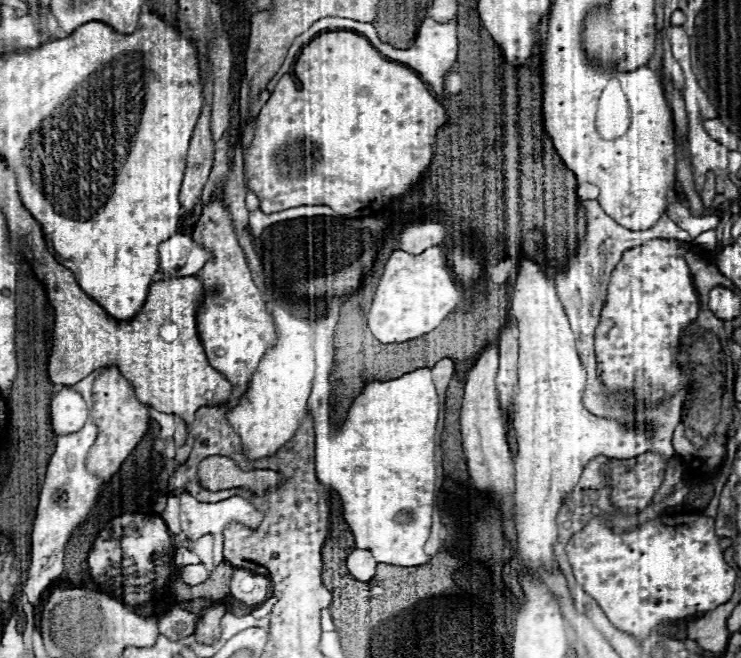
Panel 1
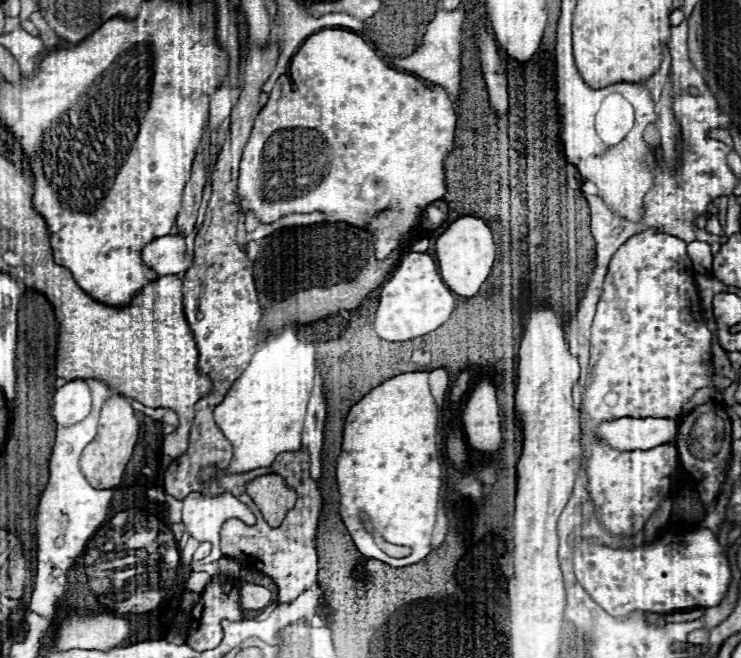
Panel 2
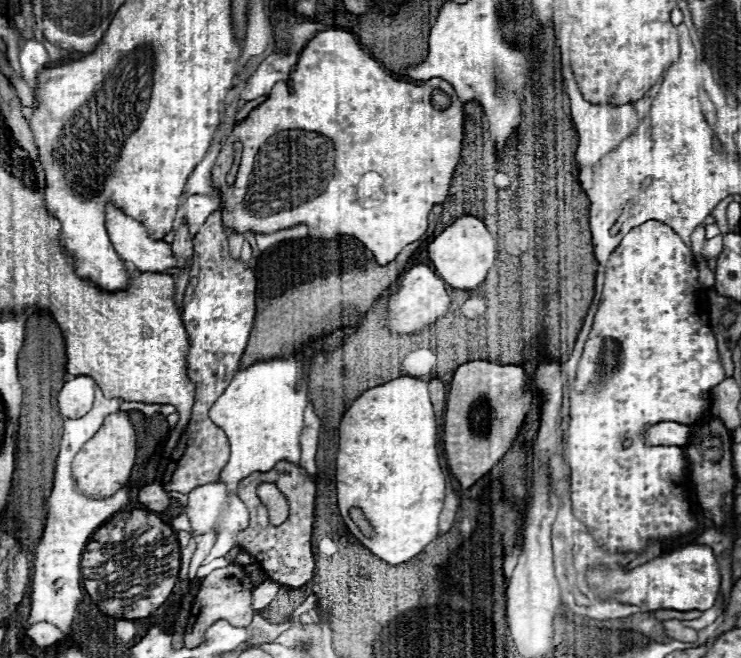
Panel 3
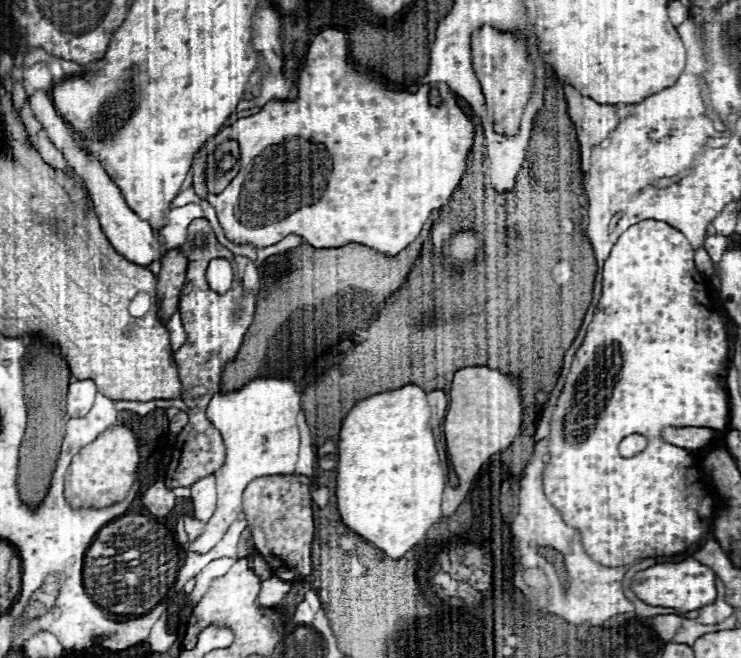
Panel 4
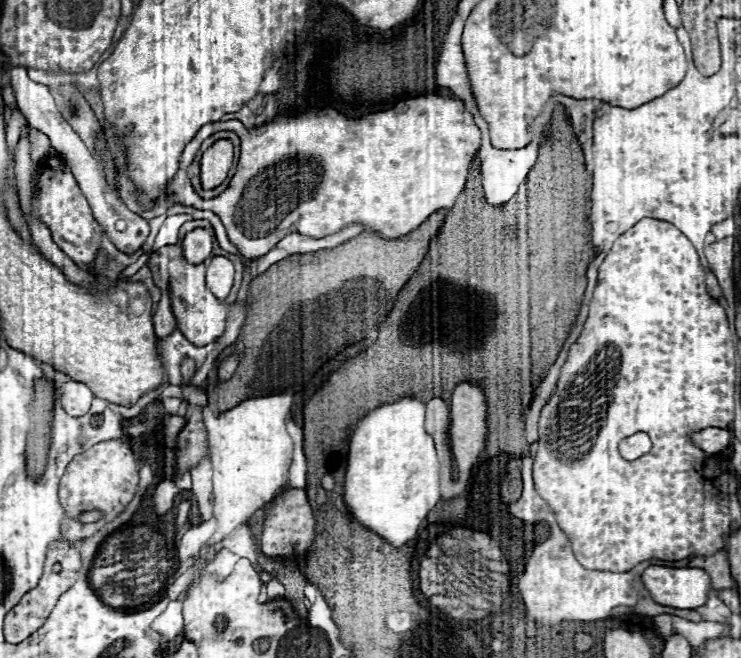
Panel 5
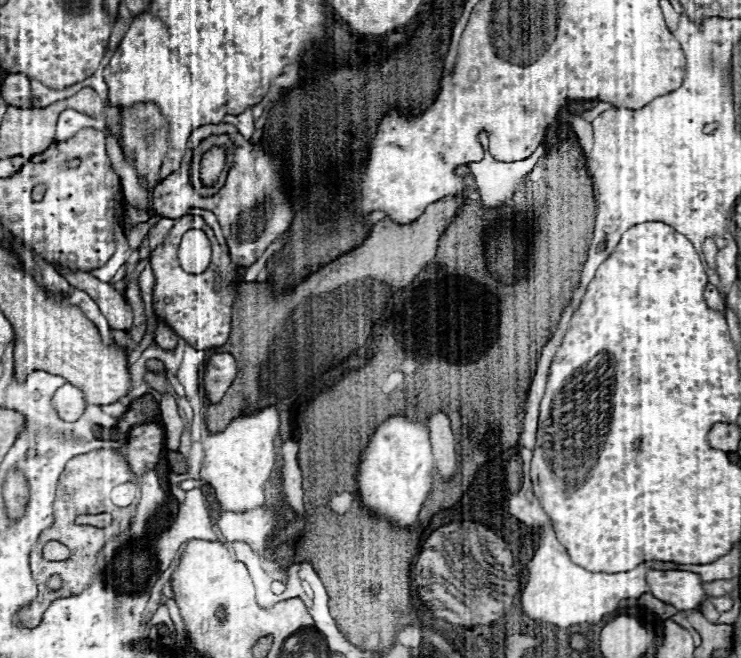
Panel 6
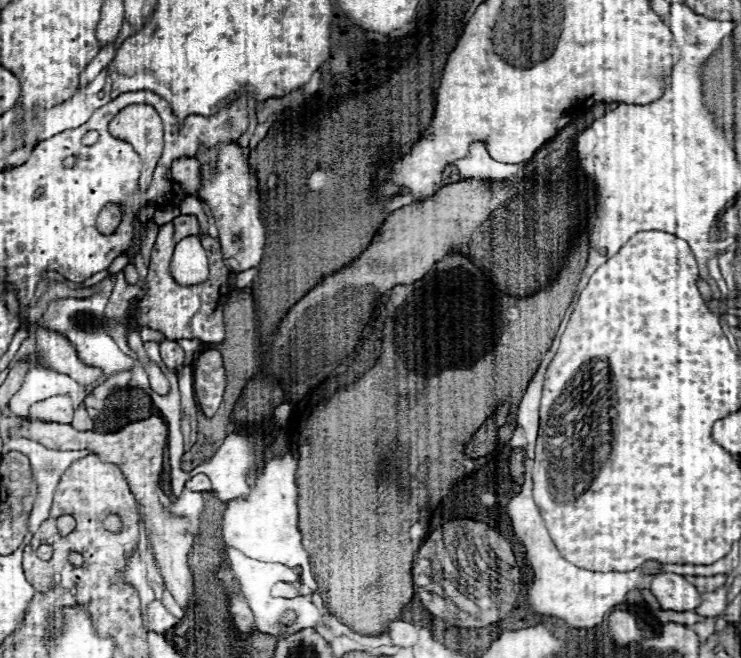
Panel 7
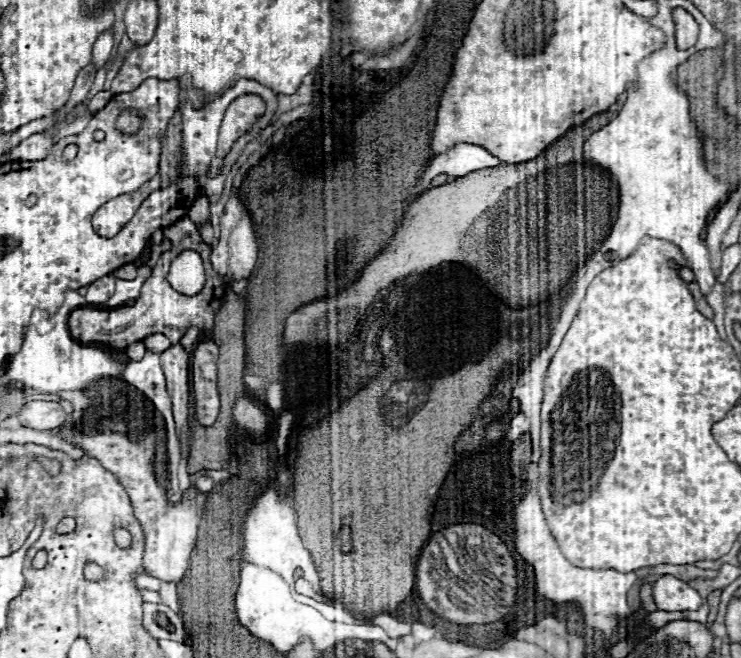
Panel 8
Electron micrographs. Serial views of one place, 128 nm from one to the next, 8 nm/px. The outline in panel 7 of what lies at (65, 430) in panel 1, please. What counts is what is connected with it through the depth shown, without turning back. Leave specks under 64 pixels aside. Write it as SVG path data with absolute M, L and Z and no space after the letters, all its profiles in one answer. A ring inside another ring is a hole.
M52 396L30 408L30 420L56 420L70 424L74 418L74 402L70 396Z

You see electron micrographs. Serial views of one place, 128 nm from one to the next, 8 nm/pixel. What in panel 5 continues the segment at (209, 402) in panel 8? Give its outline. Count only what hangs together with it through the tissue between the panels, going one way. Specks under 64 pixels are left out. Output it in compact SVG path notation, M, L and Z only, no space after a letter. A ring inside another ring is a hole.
M238 356L226 358L226 360L220 364L220 368L218 368L218 378L220 378L220 380L228 380L228 378L234 374L236 366L238 366Z

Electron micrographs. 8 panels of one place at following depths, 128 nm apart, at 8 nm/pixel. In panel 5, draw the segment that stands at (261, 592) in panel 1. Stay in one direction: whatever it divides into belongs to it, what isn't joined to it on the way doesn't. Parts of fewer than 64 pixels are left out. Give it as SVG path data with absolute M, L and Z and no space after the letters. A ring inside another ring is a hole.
M268 580L268 582L266 582L266 596L268 596L270 600L282 598L282 596L284 596L284 586L282 586L278 580Z

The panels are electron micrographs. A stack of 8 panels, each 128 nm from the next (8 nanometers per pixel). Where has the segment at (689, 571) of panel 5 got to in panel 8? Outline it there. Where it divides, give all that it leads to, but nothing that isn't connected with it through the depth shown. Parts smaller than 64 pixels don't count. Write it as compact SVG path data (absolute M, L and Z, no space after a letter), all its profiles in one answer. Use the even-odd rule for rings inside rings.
M668 574L660 576L654 582L652 596L658 610L664 612L688 612L688 610L698 610L702 606L702 598L692 586Z

